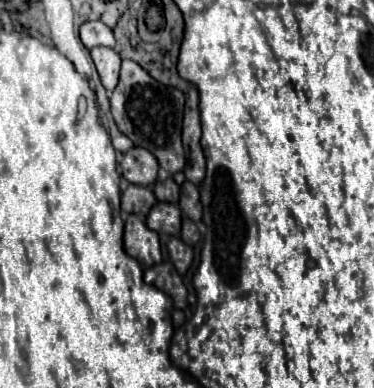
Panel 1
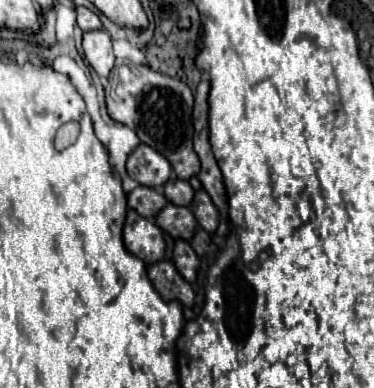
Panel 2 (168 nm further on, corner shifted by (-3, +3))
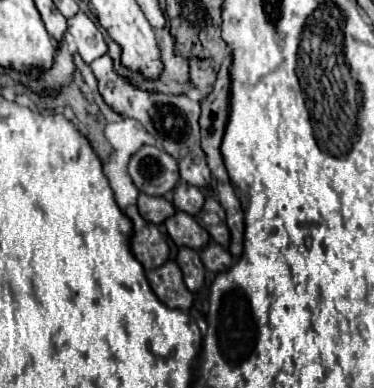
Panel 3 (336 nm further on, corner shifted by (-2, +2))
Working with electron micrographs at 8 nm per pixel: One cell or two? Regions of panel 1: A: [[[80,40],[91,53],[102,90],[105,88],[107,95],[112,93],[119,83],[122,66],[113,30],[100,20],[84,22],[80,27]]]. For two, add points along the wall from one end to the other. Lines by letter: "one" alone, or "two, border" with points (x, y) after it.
A: two, border (116, 49), (98, 45), (89, 50)

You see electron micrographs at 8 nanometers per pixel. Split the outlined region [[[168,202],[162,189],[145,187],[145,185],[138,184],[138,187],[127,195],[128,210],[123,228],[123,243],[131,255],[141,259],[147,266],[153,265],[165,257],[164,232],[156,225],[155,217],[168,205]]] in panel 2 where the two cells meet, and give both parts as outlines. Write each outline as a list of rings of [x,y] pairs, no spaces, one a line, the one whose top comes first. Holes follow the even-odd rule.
[[[139,185],[127,195],[127,208],[133,209],[138,215],[146,219],[155,220],[158,213],[168,205],[162,189]]]
[[[133,209],[127,210],[123,228],[123,243],[131,255],[150,266],[165,257],[163,230],[156,225],[155,220],[146,219],[135,213]]]

